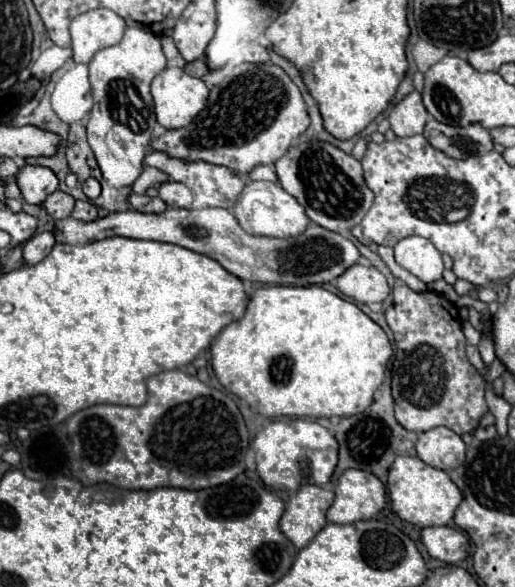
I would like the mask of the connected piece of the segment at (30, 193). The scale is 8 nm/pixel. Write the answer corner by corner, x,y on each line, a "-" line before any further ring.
23,166
17,174
17,184
25,202
29,204
43,204
49,194
59,188
57,176
45,166

